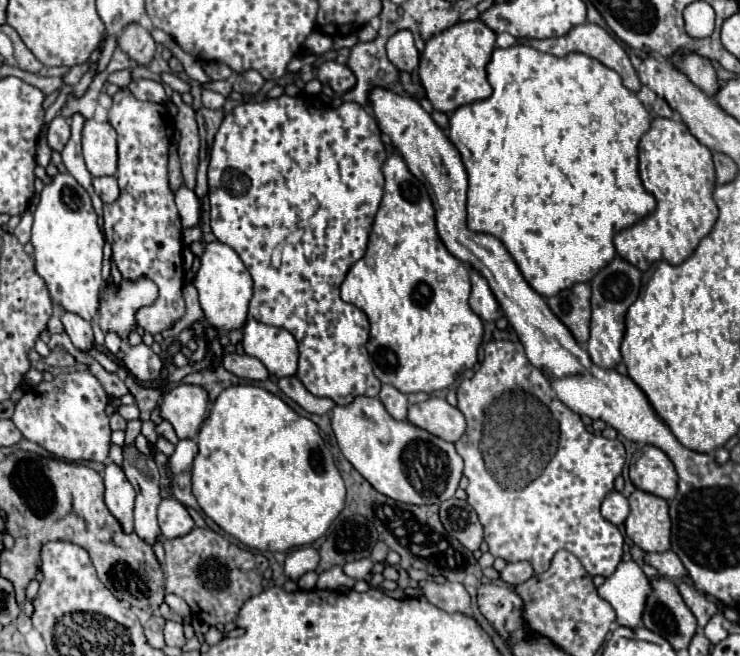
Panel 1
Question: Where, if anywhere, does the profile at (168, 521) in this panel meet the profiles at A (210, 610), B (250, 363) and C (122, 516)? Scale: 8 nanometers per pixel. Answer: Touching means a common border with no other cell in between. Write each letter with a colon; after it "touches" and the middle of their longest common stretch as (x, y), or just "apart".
A: touches (179, 536)
B: apart
C: apart

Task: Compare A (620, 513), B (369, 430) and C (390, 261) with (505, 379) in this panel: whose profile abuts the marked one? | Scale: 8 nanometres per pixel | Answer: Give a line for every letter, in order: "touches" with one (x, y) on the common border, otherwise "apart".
A: touches (602, 515)
B: touches (461, 458)
C: touches (479, 358)

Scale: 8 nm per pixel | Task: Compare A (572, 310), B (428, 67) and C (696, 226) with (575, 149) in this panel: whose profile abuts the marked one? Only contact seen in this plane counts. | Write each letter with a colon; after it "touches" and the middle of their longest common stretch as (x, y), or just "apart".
A: touches (567, 288)
B: touches (487, 81)
C: touches (643, 187)

